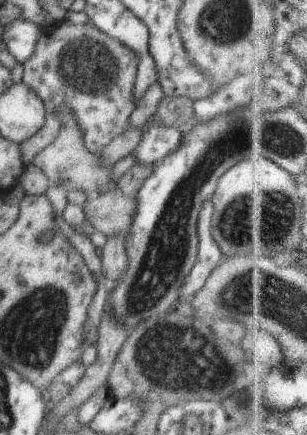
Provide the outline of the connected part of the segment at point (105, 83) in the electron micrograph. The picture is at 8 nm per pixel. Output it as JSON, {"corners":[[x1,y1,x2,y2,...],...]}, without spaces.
{"corners":[[54,22,42,29,32,56,23,63,23,82,32,88,45,106,45,123,33,137,19,144,22,162,27,165,60,132,58,108,70,108,89,151,102,150,120,132,130,128,139,58,134,51,100,32,94,24]]}

